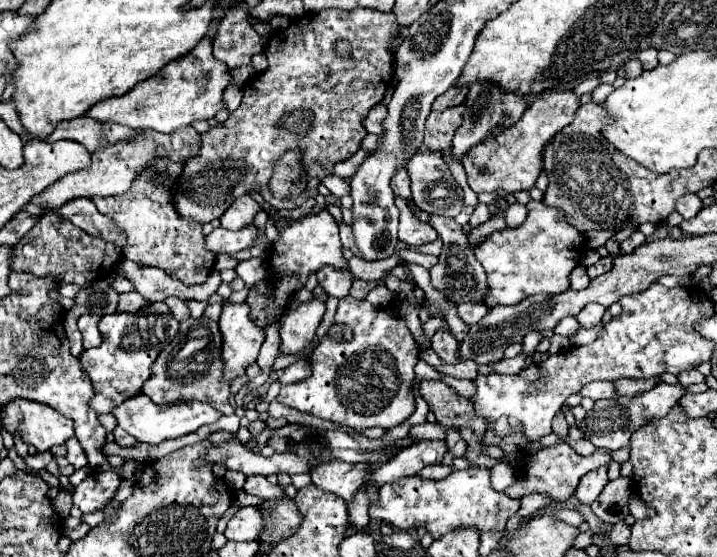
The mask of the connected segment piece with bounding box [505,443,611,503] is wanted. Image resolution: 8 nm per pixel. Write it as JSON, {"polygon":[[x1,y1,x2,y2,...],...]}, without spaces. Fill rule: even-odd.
{"polygon":[[559,443,559,445,553,445,553,447,543,447,537,453,527,457,527,477,519,475,519,479,513,485,509,485,505,489,505,493,509,497,513,497,513,499,521,499,525,495,539,493,539,495,547,495,553,503,563,503,573,495,579,479,585,473,589,473,589,471,593,471,593,469,597,469,601,465,607,465,609,461,611,461,609,451,601,451,601,449,597,449,589,457,581,457,565,443]]}

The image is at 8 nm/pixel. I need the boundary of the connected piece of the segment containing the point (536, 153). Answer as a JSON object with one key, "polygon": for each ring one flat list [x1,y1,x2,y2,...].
{"polygon":[[573,91,543,93,531,103,531,107,527,107,523,117,515,125,503,129,495,139,489,139,487,143,477,145,471,153,467,153,467,157,463,159,463,167,467,171,469,187,475,193,517,193,533,189,537,175,543,169,545,143,573,121,577,107,579,99]]}

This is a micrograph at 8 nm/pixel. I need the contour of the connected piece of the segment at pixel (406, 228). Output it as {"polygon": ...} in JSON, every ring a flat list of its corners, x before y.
{"polygon":[[397,197,395,205,401,209,401,219,399,219,399,241,409,245,409,247,417,247,423,243,431,243,437,239,437,231,429,225,419,221,407,207,405,199]]}

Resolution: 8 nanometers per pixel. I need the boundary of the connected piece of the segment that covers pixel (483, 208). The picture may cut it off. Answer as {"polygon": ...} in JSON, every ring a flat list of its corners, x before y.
{"polygon":[[479,203,479,205,475,207,475,211,473,211,471,219,469,219,469,225,471,225,471,229,475,229,475,227,483,225,483,223,485,223,489,217,491,217,491,213,489,213,489,207,487,207,487,205,483,205,483,203]]}

